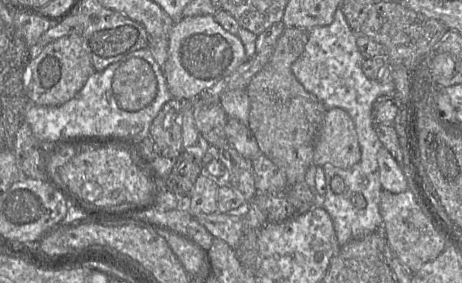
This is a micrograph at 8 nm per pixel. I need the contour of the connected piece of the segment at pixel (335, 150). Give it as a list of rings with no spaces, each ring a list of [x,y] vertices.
[[[341,108],[329,109],[320,128],[313,154],[313,164],[326,163],[349,169],[361,159],[354,122]]]

